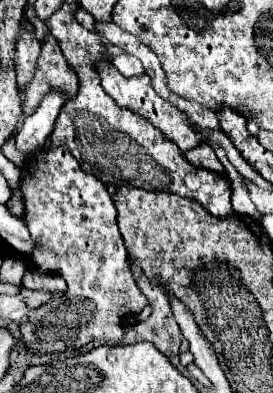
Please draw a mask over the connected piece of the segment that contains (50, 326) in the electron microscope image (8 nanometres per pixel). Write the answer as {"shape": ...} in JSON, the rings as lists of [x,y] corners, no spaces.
{"shape":[[[43,147],[37,155],[33,155],[29,159],[29,163],[25,165],[23,169],[23,181],[21,181],[21,193],[23,193],[23,203],[25,203],[25,223],[29,227],[29,233],[35,241],[35,249],[31,253],[31,261],[37,269],[39,275],[59,275],[67,281],[67,291],[65,293],[55,293],[47,303],[43,303],[37,311],[31,311],[27,321],[21,323],[19,327],[19,333],[23,337],[23,345],[29,353],[35,353],[35,355],[47,355],[47,353],[65,353],[65,351],[77,351],[81,347],[85,347],[89,341],[95,341],[95,339],[101,339],[105,343],[111,343],[111,345],[119,345],[121,339],[123,339],[123,327],[121,327],[121,321],[129,315],[139,315],[141,309],[145,309],[149,305],[149,299],[145,299],[145,295],[139,291],[135,279],[133,279],[133,273],[131,273],[131,265],[129,265],[129,255],[125,251],[125,245],[123,245],[123,239],[121,239],[121,233],[117,229],[117,213],[115,213],[115,205],[113,205],[113,199],[111,195],[107,193],[105,185],[101,181],[97,181],[97,177],[89,175],[89,173],[83,173],[80,163],[71,157],[69,151],[65,149],[49,149],[49,147]]]}

